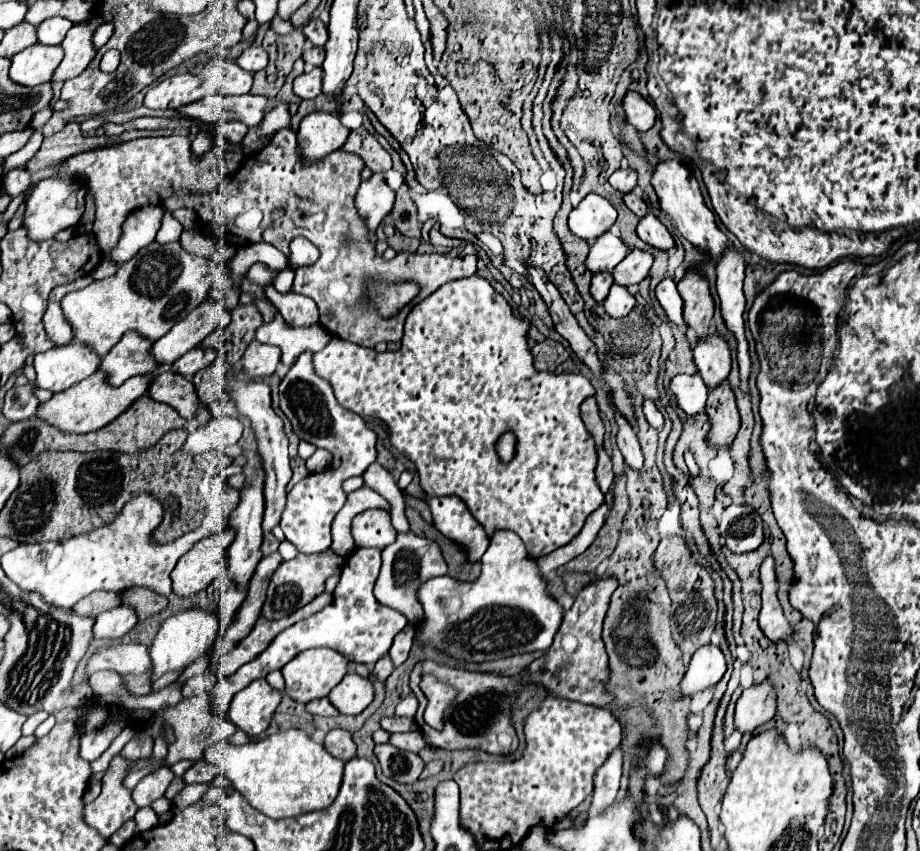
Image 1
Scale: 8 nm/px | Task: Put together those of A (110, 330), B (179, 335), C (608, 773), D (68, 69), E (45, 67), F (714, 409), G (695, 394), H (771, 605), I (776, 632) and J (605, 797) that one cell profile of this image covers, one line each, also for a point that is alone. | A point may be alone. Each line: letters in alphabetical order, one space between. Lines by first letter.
A
B
C J
D
E
F
G
H I

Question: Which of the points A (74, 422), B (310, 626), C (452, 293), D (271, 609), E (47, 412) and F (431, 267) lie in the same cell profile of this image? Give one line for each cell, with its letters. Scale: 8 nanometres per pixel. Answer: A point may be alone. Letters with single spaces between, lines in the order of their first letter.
A E
B
C
D
F

